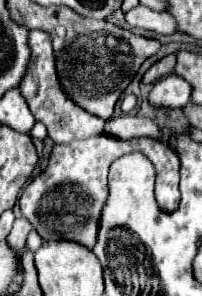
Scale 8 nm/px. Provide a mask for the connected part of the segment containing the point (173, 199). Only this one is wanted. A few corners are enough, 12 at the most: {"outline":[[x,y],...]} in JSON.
{"outline":[[96,135],[54,145],[22,191],[44,241],[92,249],[108,169],[124,153],[154,159],[154,197],[180,201],[178,155],[148,137]]}

